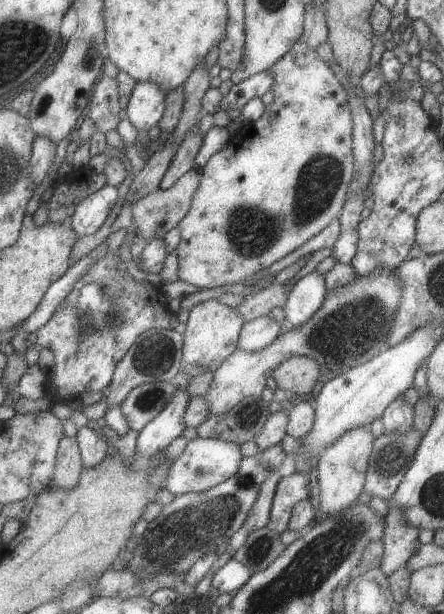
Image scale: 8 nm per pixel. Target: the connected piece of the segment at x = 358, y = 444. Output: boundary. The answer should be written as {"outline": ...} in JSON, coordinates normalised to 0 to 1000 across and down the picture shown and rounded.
{"outline":[[[800,695],[791,702],[777,702],[777,708],[764,708],[755,721],[745,721],[736,731],[723,735],[714,751],[714,790],[718,793],[716,844],[736,842],[755,836],[768,836],[773,829],[791,826],[815,801],[820,790],[827,748],[840,730],[840,708],[831,695]]]}

